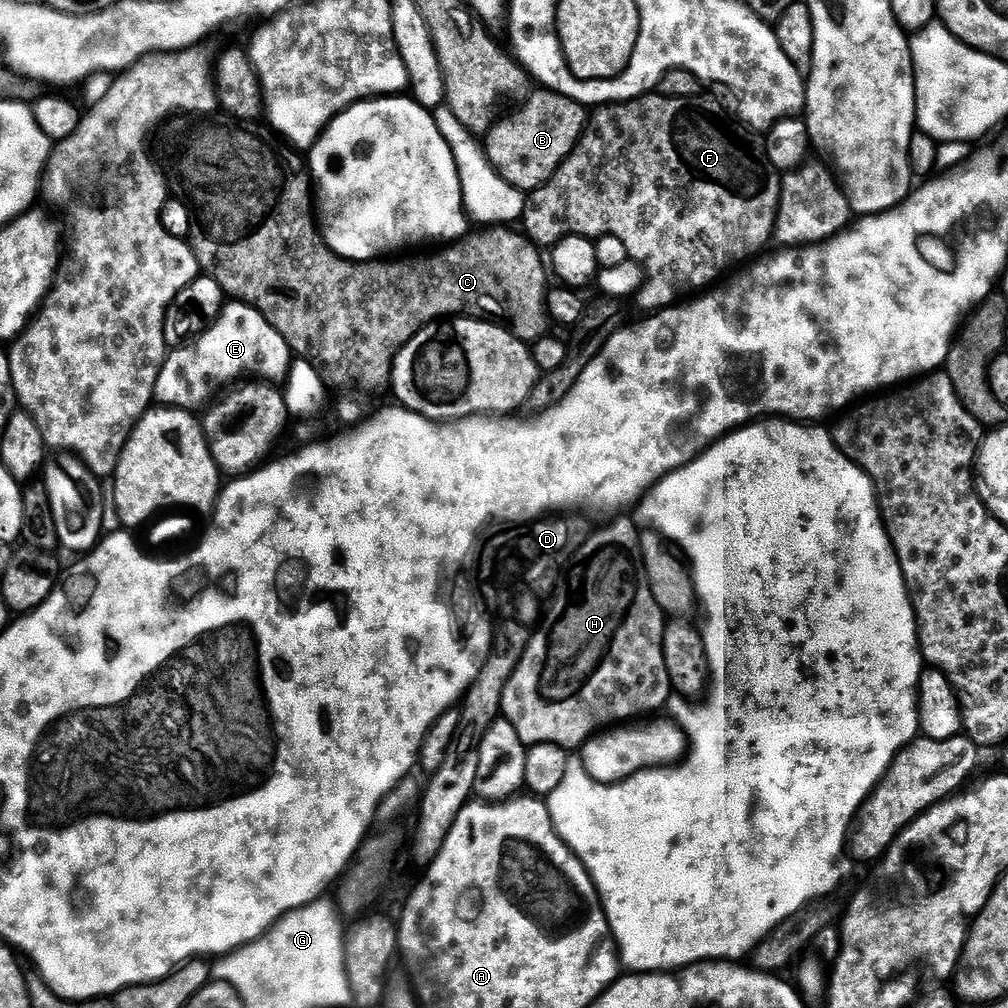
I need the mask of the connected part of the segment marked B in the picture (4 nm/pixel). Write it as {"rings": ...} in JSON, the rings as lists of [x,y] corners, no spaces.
{"rings":[[[533,91],[523,104],[511,114],[497,120],[495,126],[486,133],[486,151],[492,167],[507,184],[513,184],[525,194],[532,193],[535,188],[541,188],[559,170],[560,163],[575,150],[590,119],[589,109],[579,100],[564,96],[560,92],[539,91]]]}

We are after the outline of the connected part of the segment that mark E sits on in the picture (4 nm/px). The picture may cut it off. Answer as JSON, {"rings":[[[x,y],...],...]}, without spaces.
{"rings":[[[228,302],[220,311],[217,320],[210,326],[210,330],[206,330],[206,334],[199,336],[192,344],[185,344],[183,348],[171,349],[165,355],[164,365],[158,374],[158,382],[154,386],[154,400],[157,405],[165,408],[203,409],[217,399],[216,392],[223,393],[229,386],[245,378],[259,378],[264,382],[287,381],[293,363],[294,353],[288,349],[286,338],[282,338],[282,334],[278,334],[278,330],[274,330],[274,326],[270,326],[270,322],[266,322],[266,318],[262,318],[258,310],[254,310],[249,304]]]}

